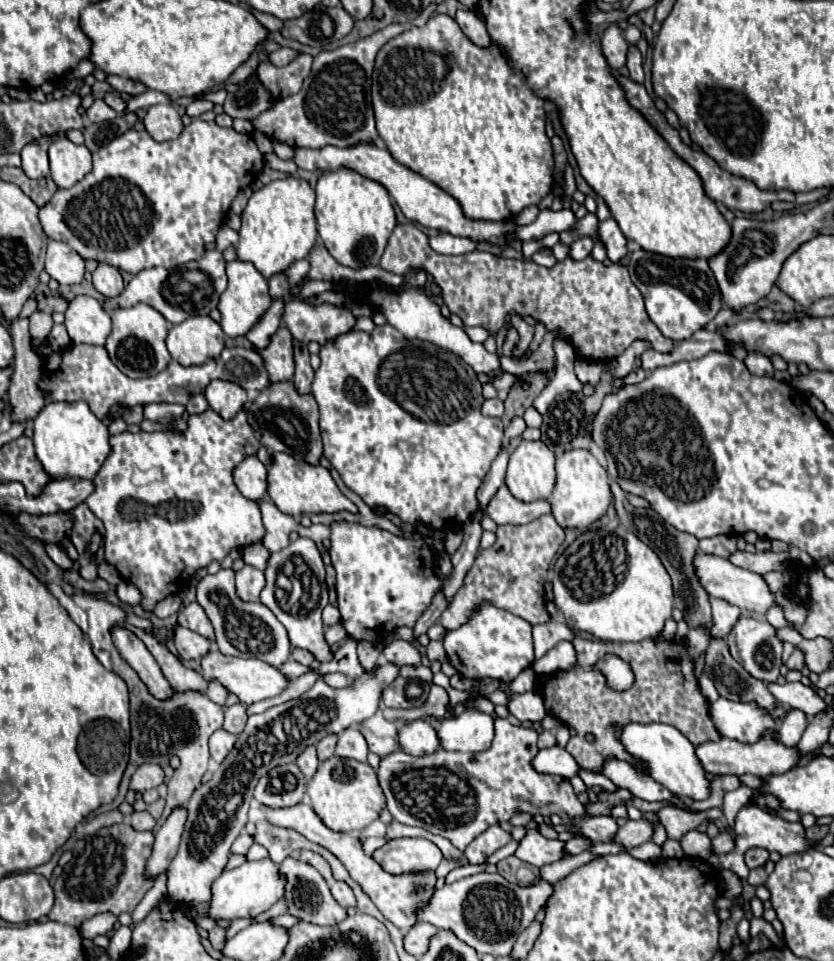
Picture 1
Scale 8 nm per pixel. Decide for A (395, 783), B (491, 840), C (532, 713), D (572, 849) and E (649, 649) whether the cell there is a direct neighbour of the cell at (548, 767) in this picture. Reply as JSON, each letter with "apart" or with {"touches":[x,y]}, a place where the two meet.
{"A":{"touches":[545,773]},"B":"apart","C":"apart","D":"apart","E":{"touches":[573,757]}}

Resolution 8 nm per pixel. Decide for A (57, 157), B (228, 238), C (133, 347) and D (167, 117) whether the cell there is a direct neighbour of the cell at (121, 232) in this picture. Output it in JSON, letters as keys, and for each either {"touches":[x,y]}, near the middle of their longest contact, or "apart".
{"A":{"touches":[83,176]},"B":{"touches":[217,230]},"C":"apart","D":{"touches":[165,140]}}

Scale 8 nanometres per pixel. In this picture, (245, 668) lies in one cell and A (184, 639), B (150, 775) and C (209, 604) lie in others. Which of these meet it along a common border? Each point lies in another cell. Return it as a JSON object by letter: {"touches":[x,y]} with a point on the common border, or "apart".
{"A":{"touches":[206,653]},"B":"apart","C":{"touches":[245,656]}}

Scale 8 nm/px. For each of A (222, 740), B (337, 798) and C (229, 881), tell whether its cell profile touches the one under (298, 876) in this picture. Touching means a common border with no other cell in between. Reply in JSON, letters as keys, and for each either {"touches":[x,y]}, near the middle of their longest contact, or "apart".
{"A":"apart","B":"apart","C":{"touches":[284,879]}}

